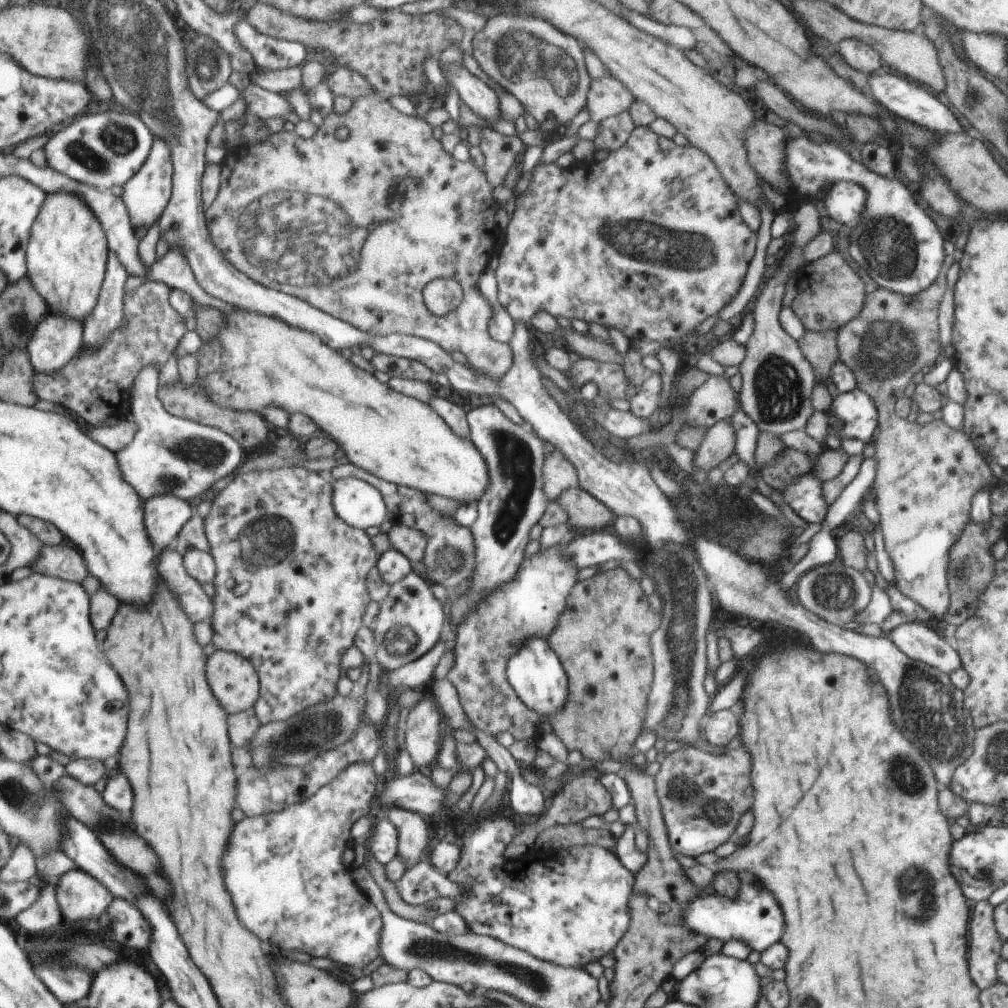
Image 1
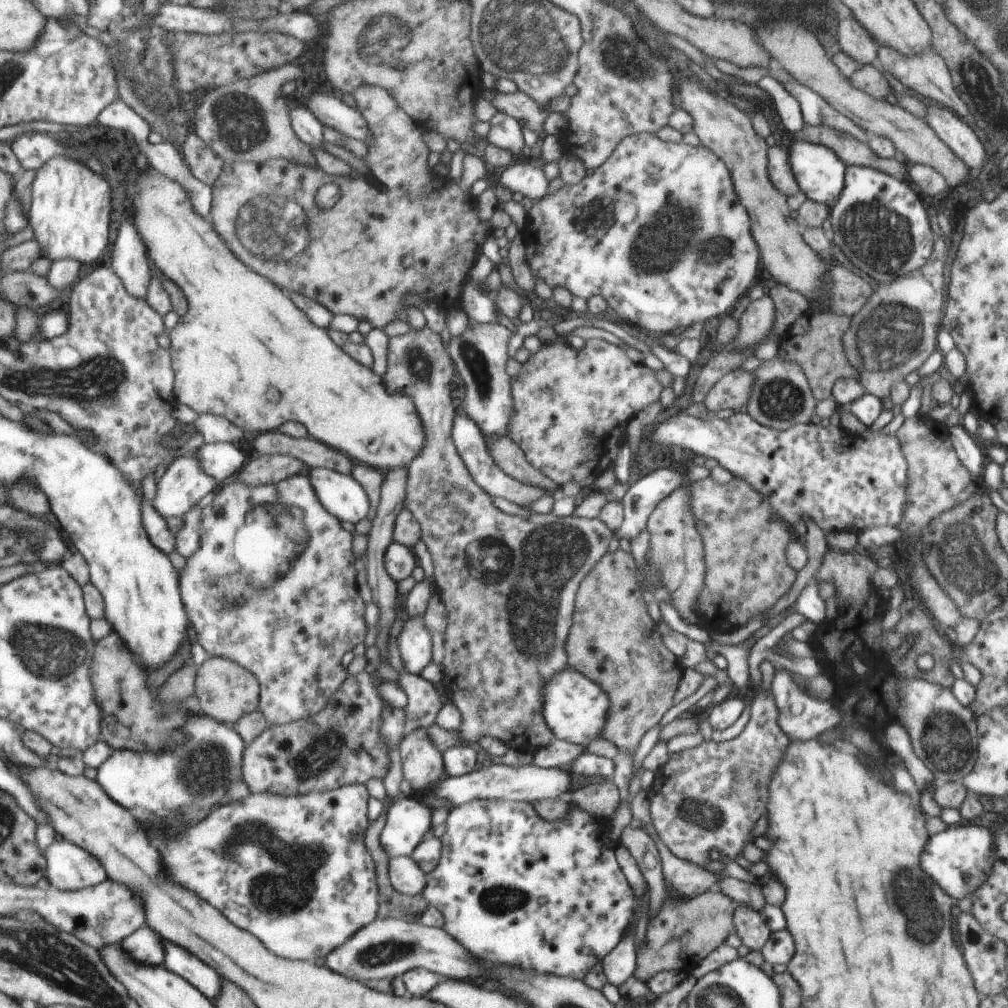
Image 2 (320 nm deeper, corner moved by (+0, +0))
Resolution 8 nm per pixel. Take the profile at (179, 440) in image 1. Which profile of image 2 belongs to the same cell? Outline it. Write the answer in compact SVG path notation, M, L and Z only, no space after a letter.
M204 443L195 455L200 458L207 474L216 478L221 485L236 479L247 460L247 456L231 443Z

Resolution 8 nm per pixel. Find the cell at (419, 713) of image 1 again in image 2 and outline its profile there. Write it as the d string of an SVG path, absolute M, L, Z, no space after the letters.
M415 729L405 735L397 750L400 756L402 778L415 790L423 790L437 782L443 774L441 754L429 740L427 730Z

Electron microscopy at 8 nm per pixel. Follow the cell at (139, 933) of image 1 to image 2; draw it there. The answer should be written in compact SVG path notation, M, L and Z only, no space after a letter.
M162 938L166 950L164 965L172 972L193 983L207 998L214 1002L222 991L222 976L208 963L199 959L177 943Z

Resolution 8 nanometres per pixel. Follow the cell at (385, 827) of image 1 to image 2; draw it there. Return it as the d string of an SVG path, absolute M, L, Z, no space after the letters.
M412 795L395 800L386 811L386 819L379 840L388 857L410 856L411 851L430 832L431 809Z

